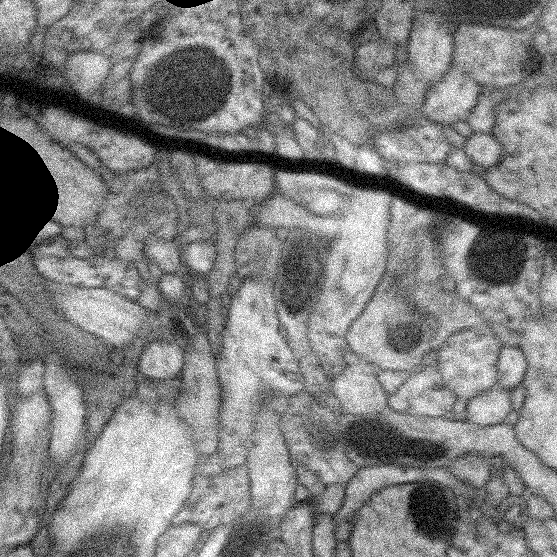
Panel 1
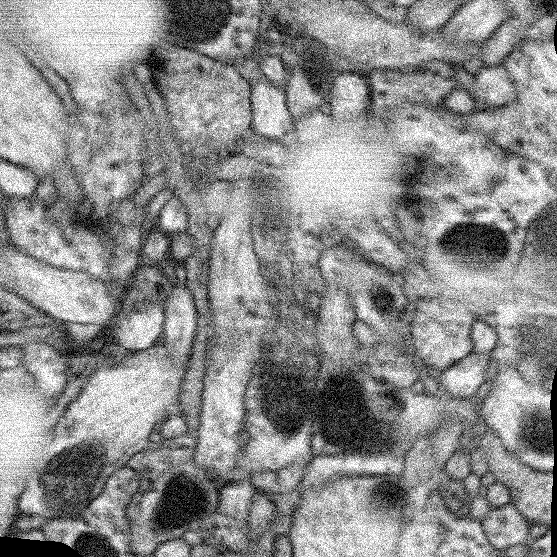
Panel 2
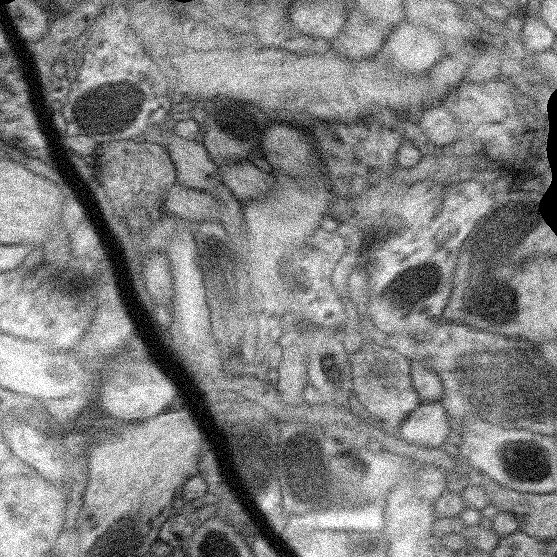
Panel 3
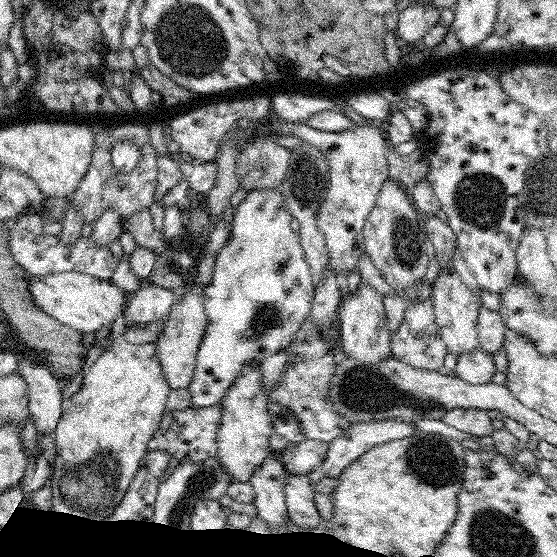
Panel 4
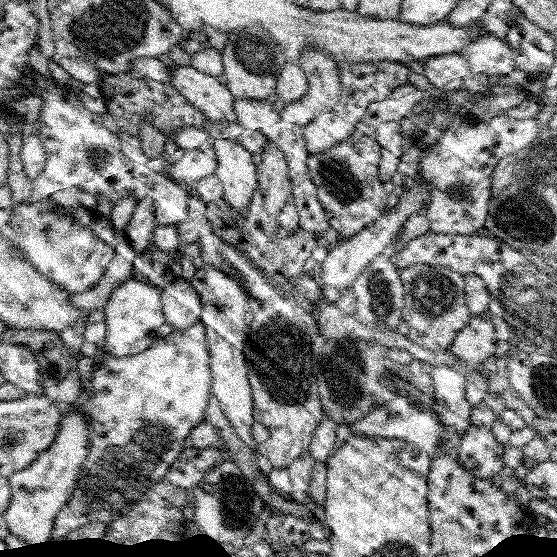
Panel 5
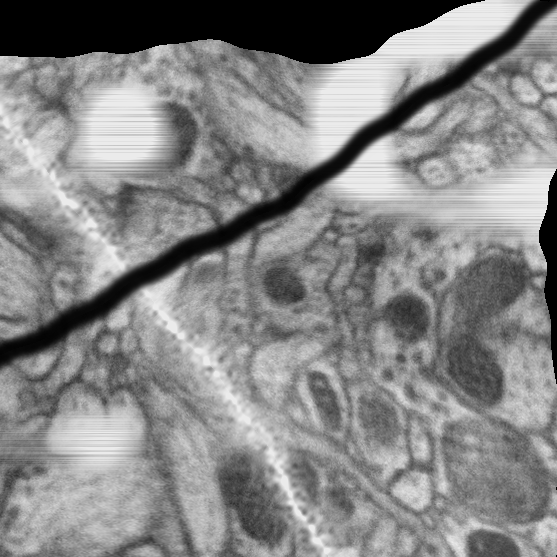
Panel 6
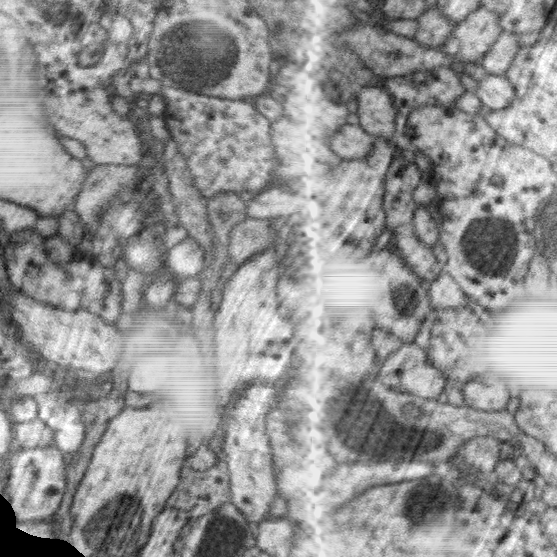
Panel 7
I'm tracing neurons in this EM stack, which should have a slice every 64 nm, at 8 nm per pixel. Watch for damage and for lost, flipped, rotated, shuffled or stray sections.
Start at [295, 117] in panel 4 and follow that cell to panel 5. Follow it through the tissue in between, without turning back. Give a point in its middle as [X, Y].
[209, 95]

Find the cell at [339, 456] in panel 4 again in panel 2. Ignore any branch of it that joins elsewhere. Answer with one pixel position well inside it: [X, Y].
[321, 468]

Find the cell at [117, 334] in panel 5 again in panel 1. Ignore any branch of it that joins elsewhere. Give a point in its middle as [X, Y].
[166, 360]

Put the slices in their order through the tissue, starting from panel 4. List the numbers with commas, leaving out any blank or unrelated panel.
4, 1, 7, 2, 3, 6, 5

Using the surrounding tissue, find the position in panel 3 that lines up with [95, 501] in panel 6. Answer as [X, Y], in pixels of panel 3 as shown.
[169, 449]

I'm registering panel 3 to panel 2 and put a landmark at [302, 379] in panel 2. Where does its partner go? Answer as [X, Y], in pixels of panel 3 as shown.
[263, 446]

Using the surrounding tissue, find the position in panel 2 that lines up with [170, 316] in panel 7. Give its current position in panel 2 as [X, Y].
[166, 271]

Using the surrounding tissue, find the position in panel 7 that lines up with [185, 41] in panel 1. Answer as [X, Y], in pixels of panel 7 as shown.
[192, 15]

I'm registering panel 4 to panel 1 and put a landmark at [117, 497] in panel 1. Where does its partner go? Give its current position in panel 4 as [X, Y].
[109, 415]

